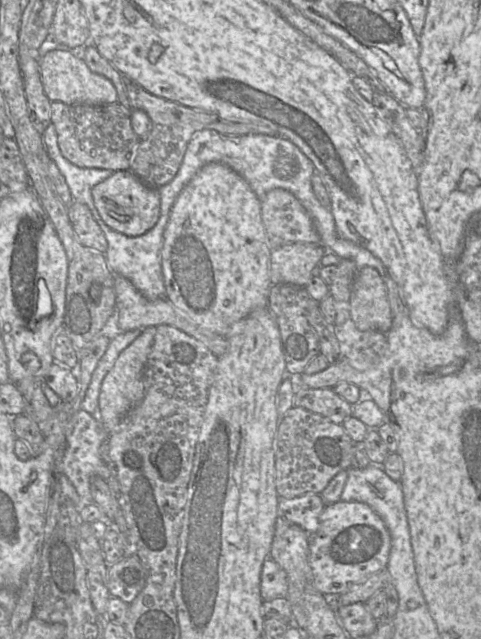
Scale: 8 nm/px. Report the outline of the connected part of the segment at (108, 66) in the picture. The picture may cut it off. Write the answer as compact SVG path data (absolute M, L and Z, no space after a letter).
M88 45L81 49L69 49L77 53L85 61L88 68L99 75L104 76L112 82L117 91L118 103L125 108L132 110L126 87L123 83L122 74L97 50L94 45Z

